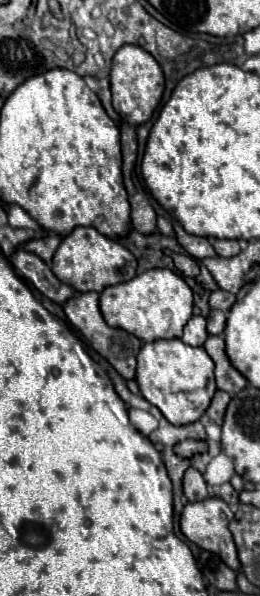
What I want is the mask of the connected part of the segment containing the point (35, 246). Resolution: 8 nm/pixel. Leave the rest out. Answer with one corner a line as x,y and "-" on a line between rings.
48,234
48,236
40,238
40,240
26,242
24,244
24,250
26,252
34,252
38,258
42,258
46,264
50,264
52,262
52,256
54,256
54,252
56,252
56,248
60,244
60,240
62,238
56,236
56,234

